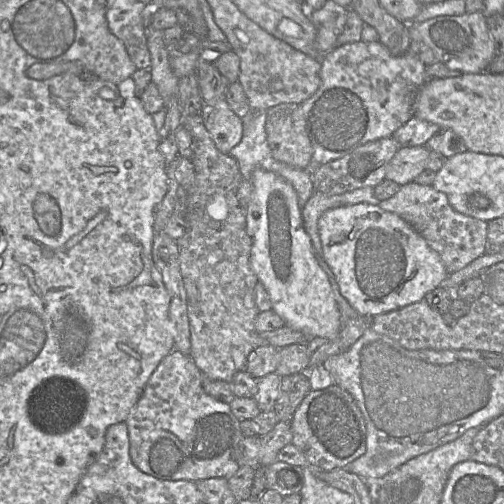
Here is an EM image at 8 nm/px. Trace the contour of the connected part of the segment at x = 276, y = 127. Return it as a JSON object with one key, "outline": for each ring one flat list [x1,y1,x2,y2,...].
{"outline":[[282,103,266,110,267,141,273,157,299,169,310,169,313,146,300,104]]}

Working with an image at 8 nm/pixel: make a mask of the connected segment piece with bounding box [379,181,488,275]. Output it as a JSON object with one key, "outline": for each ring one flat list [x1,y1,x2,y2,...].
{"outline":[[414,181,407,183,395,195,380,201,379,207,397,214,410,224,439,254,448,275,461,270,487,251,488,222,455,211,447,196,432,185]]}

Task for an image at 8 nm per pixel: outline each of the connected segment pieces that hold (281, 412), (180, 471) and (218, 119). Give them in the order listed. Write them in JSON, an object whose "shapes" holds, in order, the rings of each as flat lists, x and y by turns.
{"shapes":[[[308,372,281,377,279,397,273,409,279,421,291,421,296,409,310,391]],[[174,349,150,376,142,395,125,420,129,433,129,452,133,464,142,472,160,480,229,478,239,468,234,458,236,447,244,437,240,421,228,403,208,395,203,389,204,375,190,355]],[[225,98,204,104,201,115,216,147,224,154,239,144,243,137,243,121]]]}

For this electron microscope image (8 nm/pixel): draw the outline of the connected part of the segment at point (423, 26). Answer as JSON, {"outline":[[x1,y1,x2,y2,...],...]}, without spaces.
{"outline":[[483,11,465,13,459,16,439,16,422,23,409,23,411,40,423,42,433,51,438,62,443,63,451,70,459,70,462,74,475,74,487,71,488,66,497,54,496,47,490,35,487,16]]}

